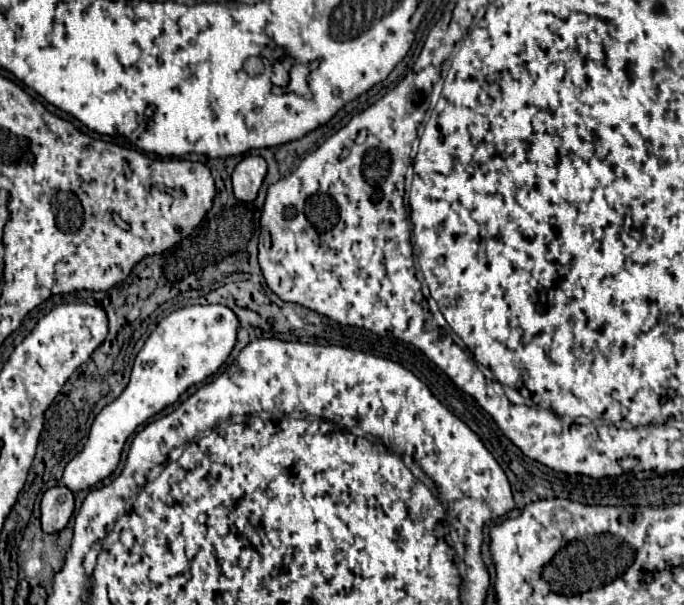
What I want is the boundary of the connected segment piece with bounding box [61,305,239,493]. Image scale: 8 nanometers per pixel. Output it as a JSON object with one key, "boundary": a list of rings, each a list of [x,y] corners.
{"boundary":[[[191,305],[167,315],[137,353],[125,391],[95,417],[83,451],[67,463],[61,483],[79,493],[109,477],[119,465],[125,441],[139,425],[173,405],[181,393],[211,377],[227,361],[237,343],[237,329],[237,315],[225,305]]]}

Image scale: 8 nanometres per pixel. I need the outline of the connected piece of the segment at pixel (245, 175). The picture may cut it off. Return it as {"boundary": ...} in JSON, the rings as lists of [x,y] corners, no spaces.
{"boundary":[[[253,155],[243,157],[243,161],[235,167],[231,175],[235,197],[243,203],[255,201],[265,173],[267,173],[267,163],[263,157],[253,157]]]}

